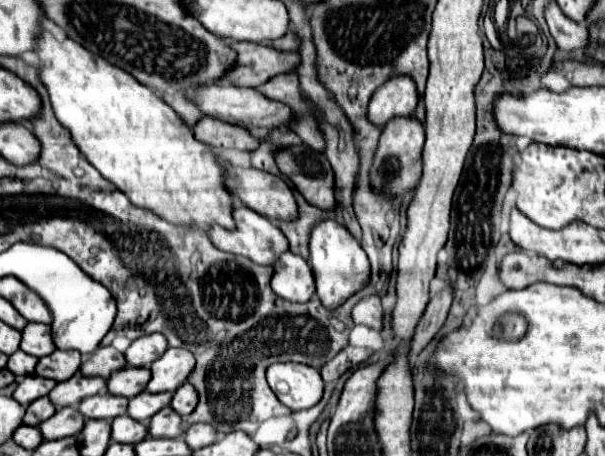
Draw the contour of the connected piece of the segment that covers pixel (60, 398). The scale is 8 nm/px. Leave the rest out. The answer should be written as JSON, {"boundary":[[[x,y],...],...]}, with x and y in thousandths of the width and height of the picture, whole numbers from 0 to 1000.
{"boundary":[[[126,818],[112,836],[96,840],[79,862],[79,871],[93,888],[93,897],[102,897],[102,893],[129,893],[136,875],[172,862],[172,857],[175,857],[172,827],[139,827],[136,818]]]}

